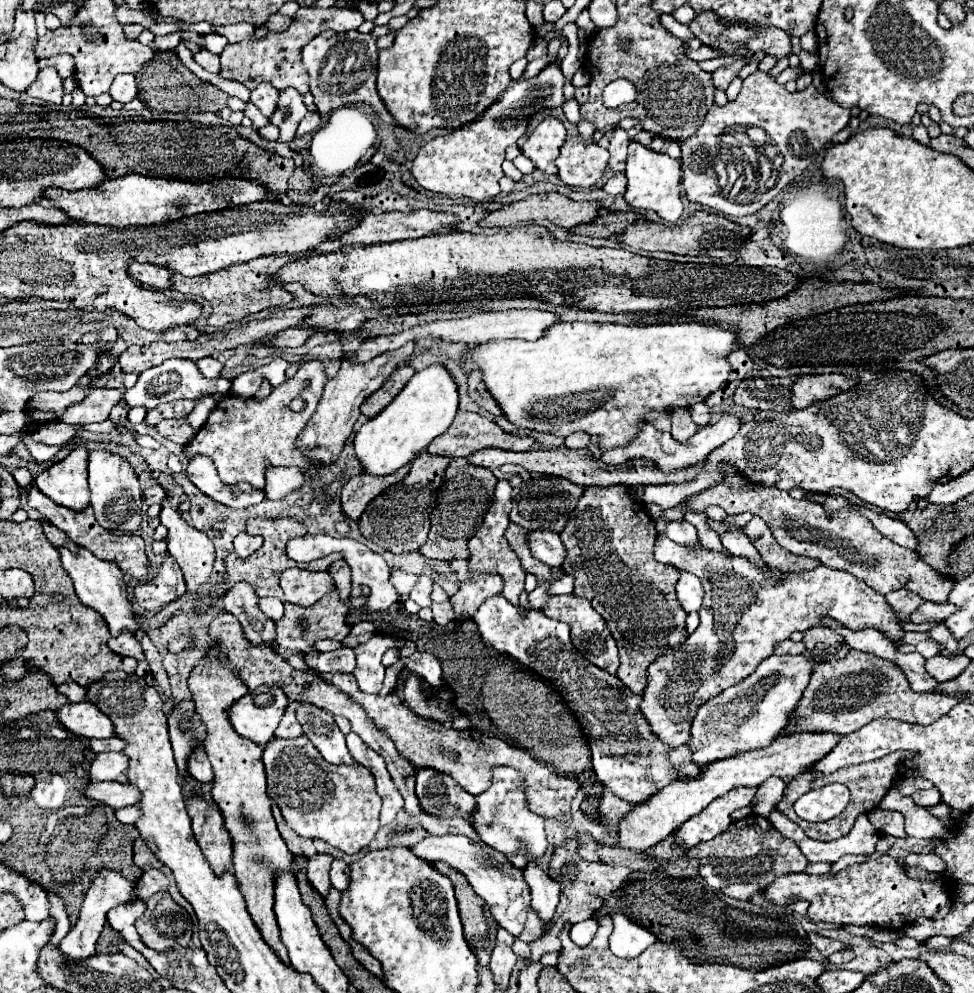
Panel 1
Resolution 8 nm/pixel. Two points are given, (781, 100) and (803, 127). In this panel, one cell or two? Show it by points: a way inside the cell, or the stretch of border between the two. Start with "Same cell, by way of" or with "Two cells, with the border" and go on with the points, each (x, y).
Same cell, by way of (790, 116)

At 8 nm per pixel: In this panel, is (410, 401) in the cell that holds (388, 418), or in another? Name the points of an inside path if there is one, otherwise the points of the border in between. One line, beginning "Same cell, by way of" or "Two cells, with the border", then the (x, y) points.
Same cell, by way of (401, 409)

